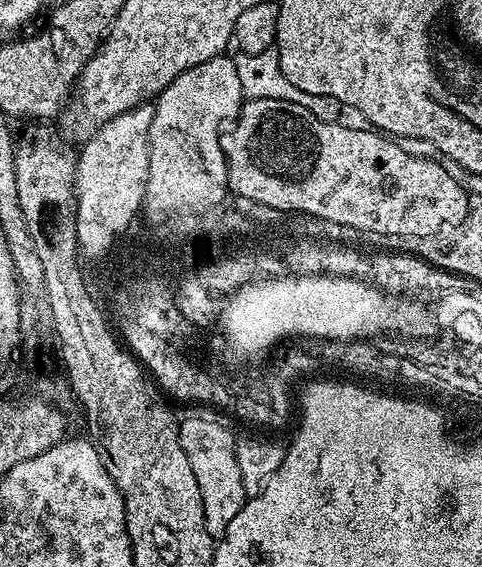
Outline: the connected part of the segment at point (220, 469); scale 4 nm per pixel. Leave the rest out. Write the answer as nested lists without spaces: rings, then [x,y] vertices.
[[[190,416],[181,421],[178,429],[180,442],[184,450],[192,454],[196,482],[200,486],[202,505],[206,511],[206,529],[208,534],[221,538],[228,530],[228,524],[246,505],[244,479],[241,478],[239,463],[234,449],[236,436],[229,432],[218,420],[209,420],[206,416]]]

